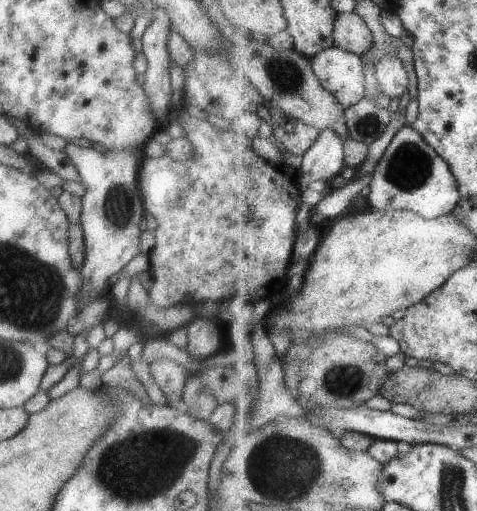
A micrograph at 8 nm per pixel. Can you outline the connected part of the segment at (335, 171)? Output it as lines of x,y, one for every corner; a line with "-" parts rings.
321,130
319,140
303,155
299,177
305,184
324,179
329,185
344,169
344,138
334,130

